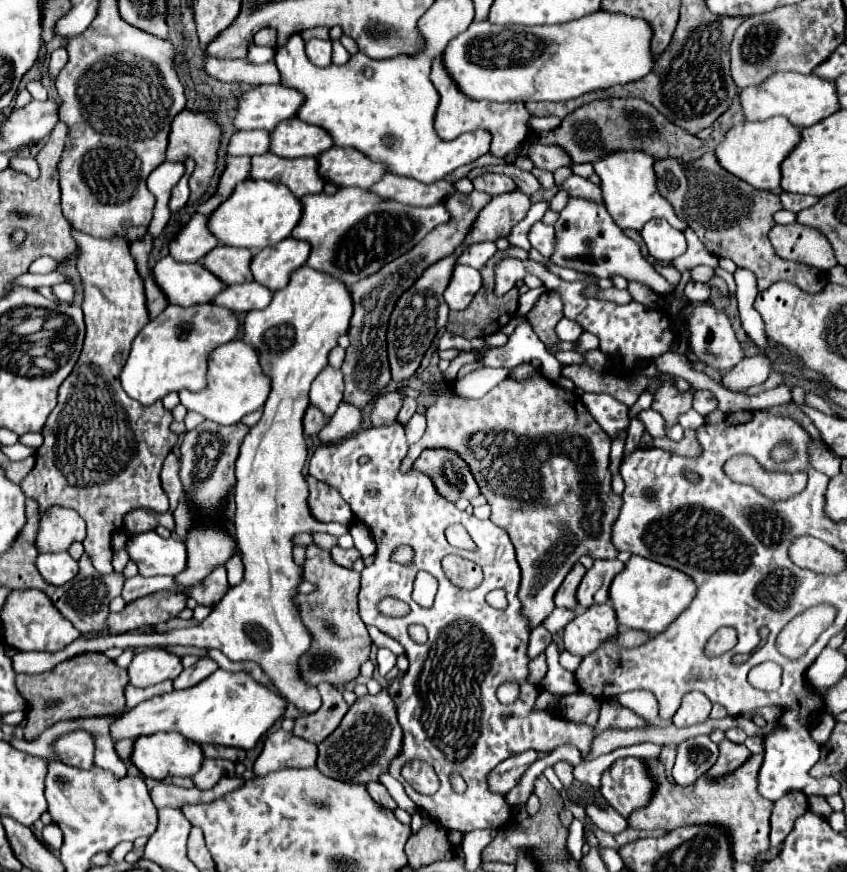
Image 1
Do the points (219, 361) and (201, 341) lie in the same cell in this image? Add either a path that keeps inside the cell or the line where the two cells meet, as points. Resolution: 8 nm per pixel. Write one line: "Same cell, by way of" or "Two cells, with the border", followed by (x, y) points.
Two cells, with the border (179, 393), (183, 391), (201, 391), (206, 386), (209, 354), (216, 347), (229, 343), (239, 336)

